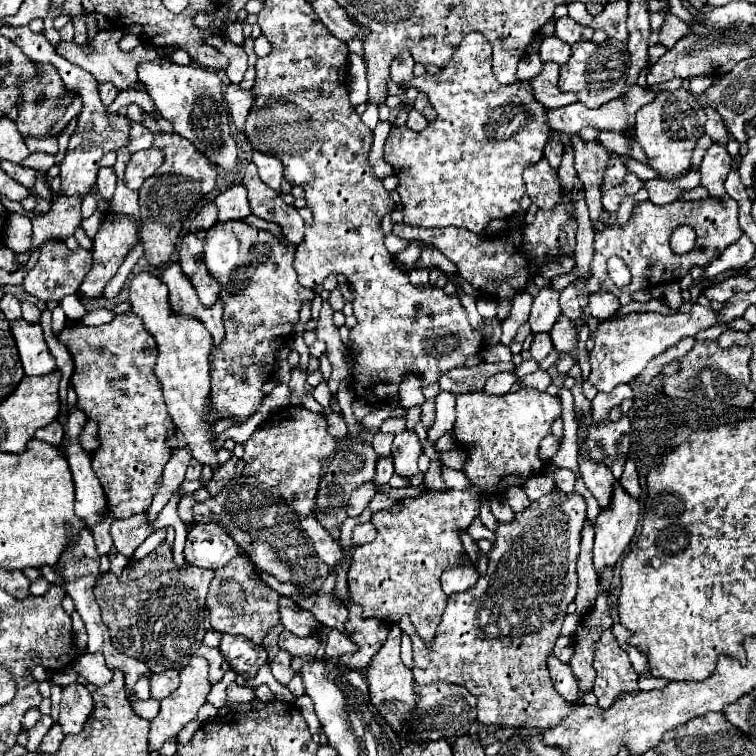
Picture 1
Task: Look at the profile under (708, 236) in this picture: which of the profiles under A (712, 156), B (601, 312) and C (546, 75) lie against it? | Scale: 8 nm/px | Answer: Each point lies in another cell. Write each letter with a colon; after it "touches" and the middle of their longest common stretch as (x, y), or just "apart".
A: touches (718, 198)
B: touches (604, 291)
C: apart

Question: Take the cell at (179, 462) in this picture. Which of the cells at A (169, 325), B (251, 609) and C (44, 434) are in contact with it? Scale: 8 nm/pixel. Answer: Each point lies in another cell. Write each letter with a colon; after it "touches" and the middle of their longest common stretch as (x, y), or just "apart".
A: touches (189, 451)
B: apart
C: apart

